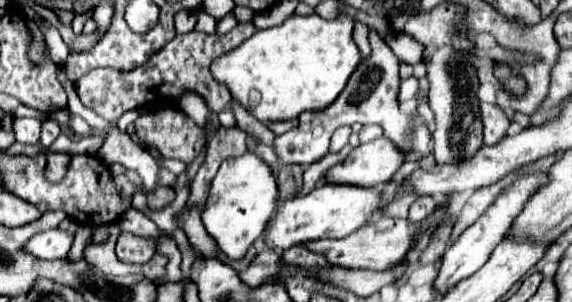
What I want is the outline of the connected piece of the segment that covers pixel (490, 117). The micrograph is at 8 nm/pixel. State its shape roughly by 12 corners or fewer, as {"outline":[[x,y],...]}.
{"outline":[[480,104],[484,144],[506,136],[508,118],[496,104]]}

